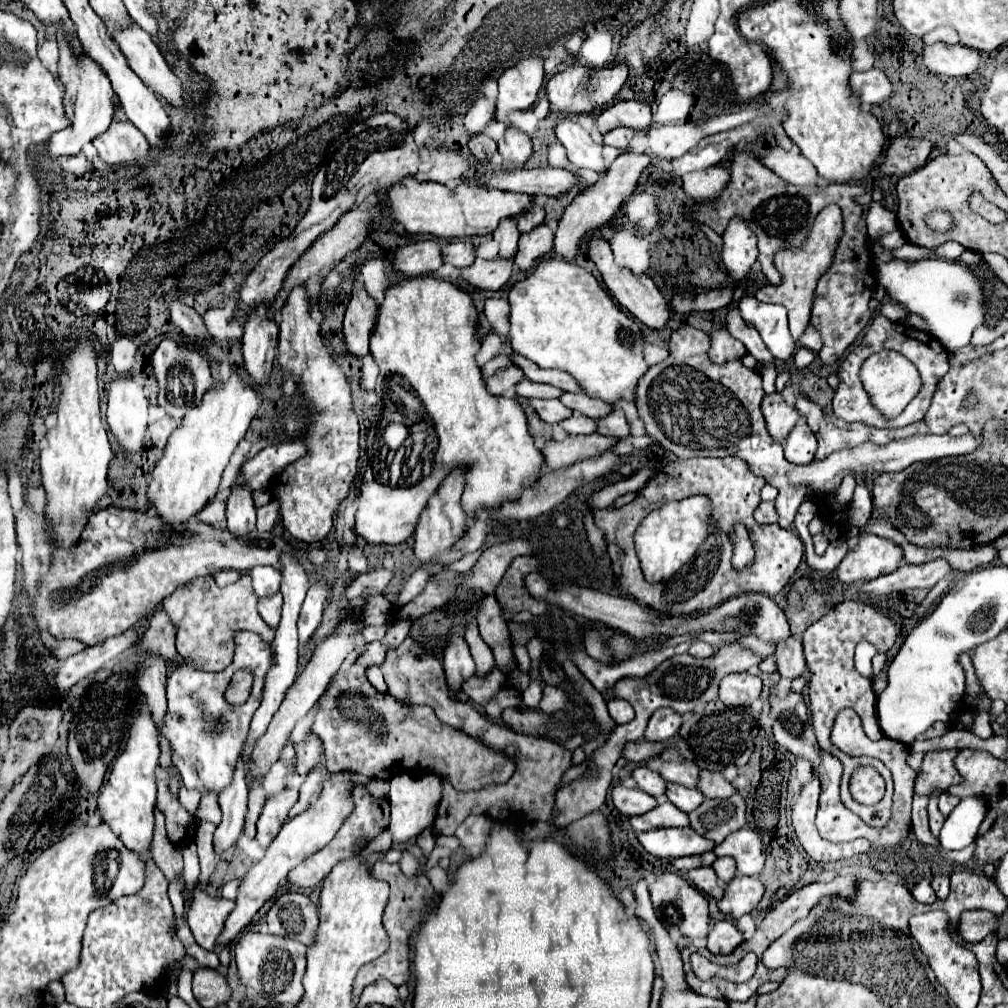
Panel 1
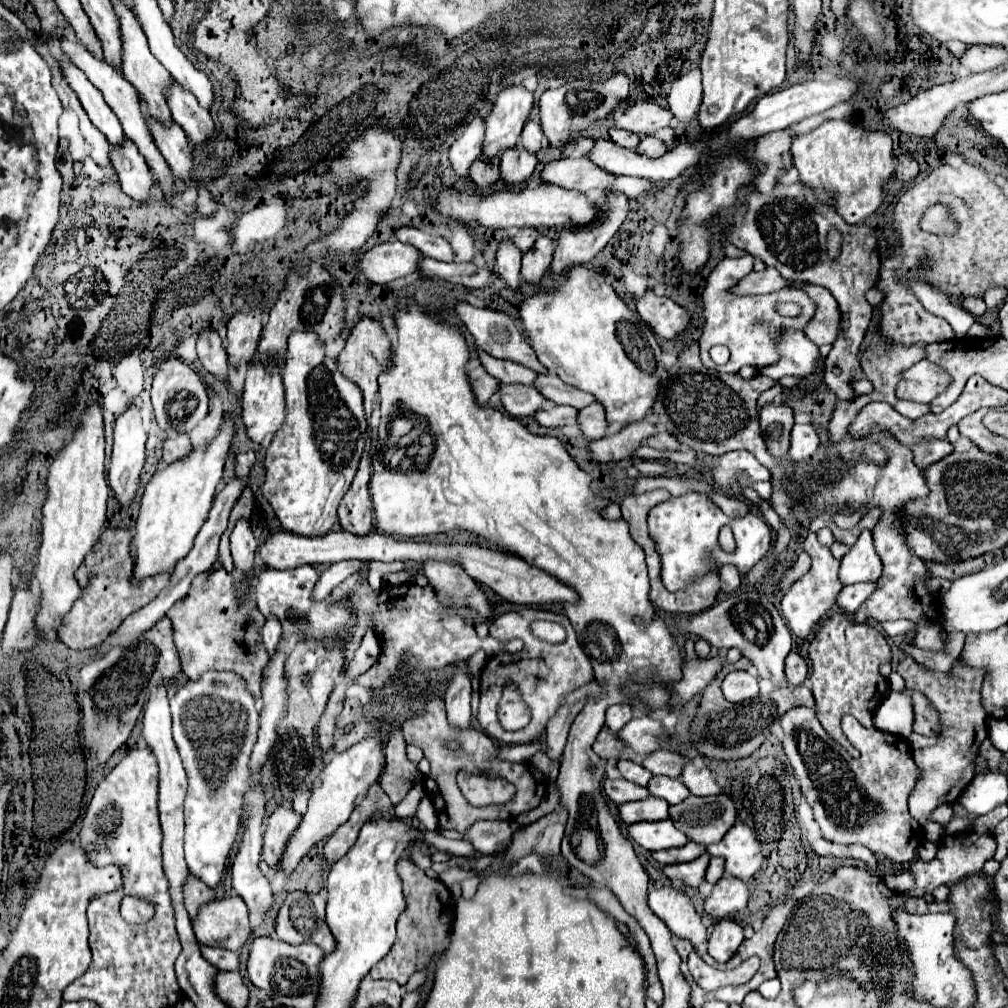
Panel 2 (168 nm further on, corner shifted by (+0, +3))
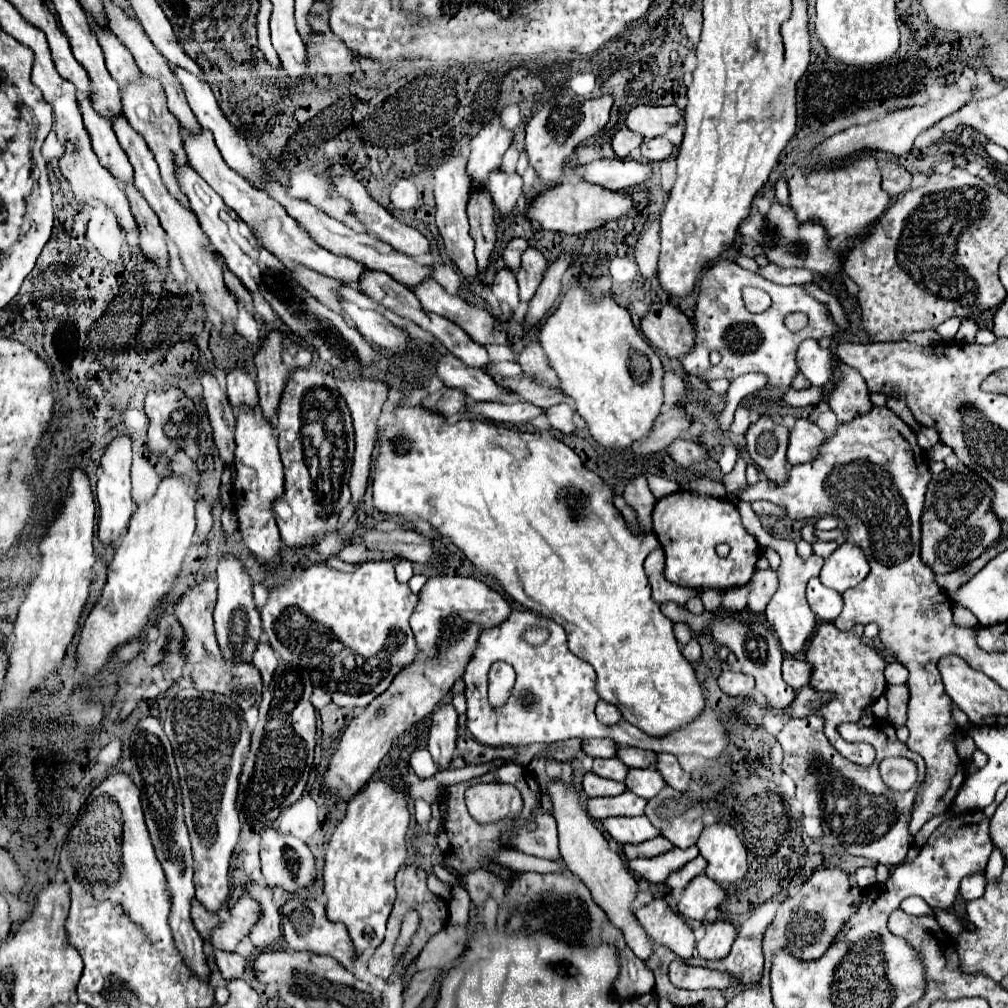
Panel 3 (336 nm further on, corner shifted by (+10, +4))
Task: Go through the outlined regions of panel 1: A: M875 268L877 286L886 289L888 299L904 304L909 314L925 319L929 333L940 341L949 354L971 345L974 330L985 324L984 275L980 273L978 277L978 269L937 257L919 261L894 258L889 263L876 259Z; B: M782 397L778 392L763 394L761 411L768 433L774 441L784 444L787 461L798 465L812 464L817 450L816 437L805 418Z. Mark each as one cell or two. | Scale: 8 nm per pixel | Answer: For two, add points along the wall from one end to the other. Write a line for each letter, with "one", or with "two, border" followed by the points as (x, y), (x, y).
A: one
B: two, border (801, 416), (787, 434), (784, 443)

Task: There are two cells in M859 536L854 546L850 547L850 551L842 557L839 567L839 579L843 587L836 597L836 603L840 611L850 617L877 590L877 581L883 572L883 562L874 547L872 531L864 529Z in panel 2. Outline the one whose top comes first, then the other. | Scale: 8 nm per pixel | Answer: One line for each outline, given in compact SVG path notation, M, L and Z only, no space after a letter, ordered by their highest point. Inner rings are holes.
M862 530L858 541L841 559L839 579L843 586L878 581L883 562L874 547L872 531Z
M877 581L862 582L843 586L842 591L836 597L836 603L841 612L852 617L861 604L877 590Z

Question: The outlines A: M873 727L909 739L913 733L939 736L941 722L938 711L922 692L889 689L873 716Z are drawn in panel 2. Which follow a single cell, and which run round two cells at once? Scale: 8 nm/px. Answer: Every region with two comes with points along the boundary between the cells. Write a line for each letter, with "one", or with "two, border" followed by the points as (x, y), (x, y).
A: two, border (909, 690), (908, 693), (911, 697), (914, 712), (913, 732)

